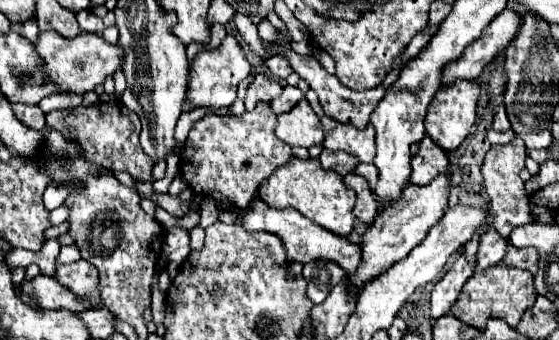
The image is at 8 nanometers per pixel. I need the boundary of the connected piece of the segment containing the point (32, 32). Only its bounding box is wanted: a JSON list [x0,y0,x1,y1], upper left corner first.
[20,18,38,44]

